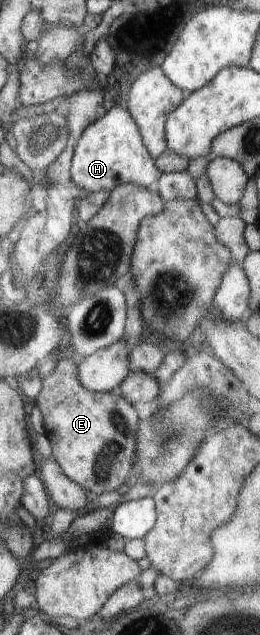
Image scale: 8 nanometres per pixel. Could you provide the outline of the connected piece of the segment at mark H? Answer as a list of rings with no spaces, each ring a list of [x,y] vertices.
[[[109,104],[101,120],[93,121],[79,137],[72,156],[70,175],[72,181],[90,193],[111,192],[119,185],[131,183],[157,192],[162,171],[142,141],[138,123],[133,120],[125,106]]]

